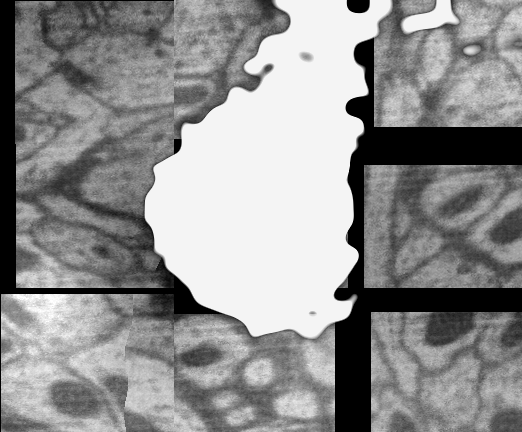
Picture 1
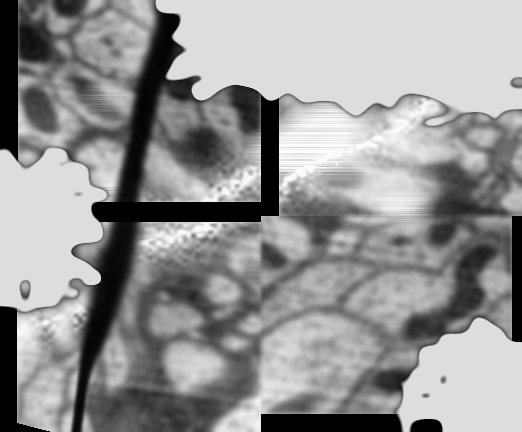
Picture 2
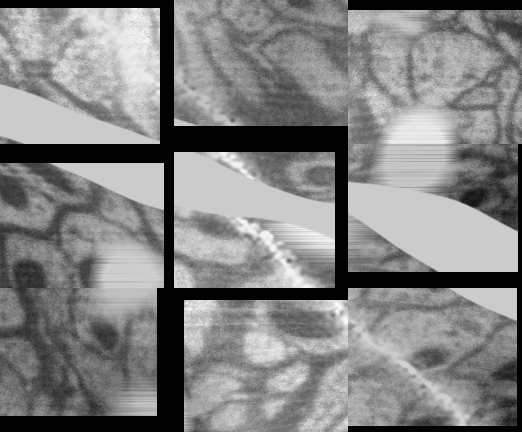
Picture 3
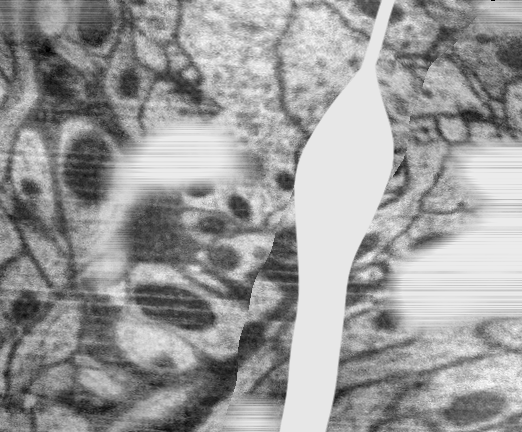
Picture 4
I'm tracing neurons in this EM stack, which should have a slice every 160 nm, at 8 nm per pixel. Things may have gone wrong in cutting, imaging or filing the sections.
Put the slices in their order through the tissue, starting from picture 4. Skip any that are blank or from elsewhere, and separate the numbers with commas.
4, 3, 2, 1

